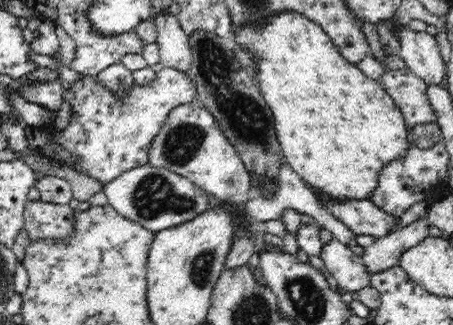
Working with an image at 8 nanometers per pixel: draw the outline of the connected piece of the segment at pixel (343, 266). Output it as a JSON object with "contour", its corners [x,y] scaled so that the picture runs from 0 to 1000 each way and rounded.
{"contour":[[[742,732],[726,738],[711,757],[704,791],[742,858],[744,880],[757,892],[786,898],[819,880],[819,846],[810,837],[797,785],[762,745]]]}

